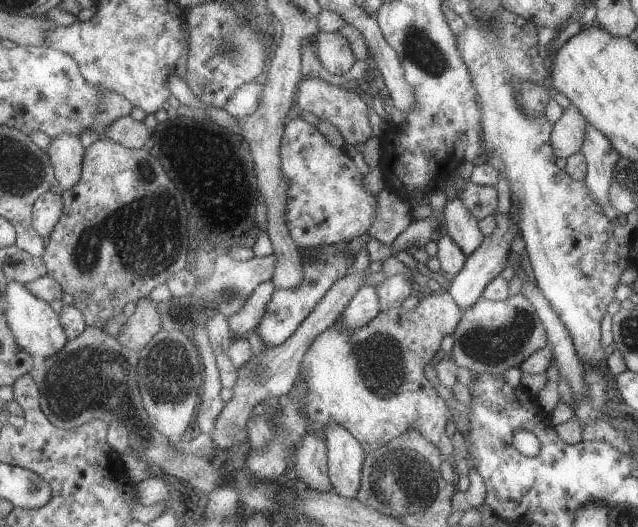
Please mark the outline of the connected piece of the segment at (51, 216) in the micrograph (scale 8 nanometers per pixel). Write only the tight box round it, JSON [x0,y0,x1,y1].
[34,191,64,236]

